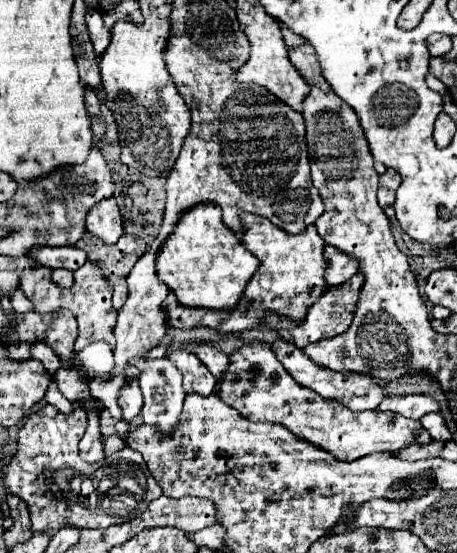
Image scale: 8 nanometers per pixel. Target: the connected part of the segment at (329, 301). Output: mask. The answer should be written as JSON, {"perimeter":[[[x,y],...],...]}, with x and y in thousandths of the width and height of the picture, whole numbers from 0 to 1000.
{"perimeter":[[[783,492],[775,495],[775,503],[766,503],[761,510],[744,514],[744,517],[731,517],[722,524],[713,524],[713,532],[705,532],[705,539],[674,561],[674,571],[670,571],[670,582],[661,590],[635,590],[635,582],[608,582],[608,575],[600,575],[600,568],[582,568],[582,586],[595,593],[595,597],[626,597],[635,600],[635,608],[643,611],[643,622],[652,629],[665,629],[670,622],[683,622],[683,618],[696,618],[705,611],[731,611],[740,604],[748,604],[766,586],[770,586],[770,575],[775,575],[775,561],[779,561],[779,546],[783,546],[783,524],[792,521],[796,514],[796,495]]]}

